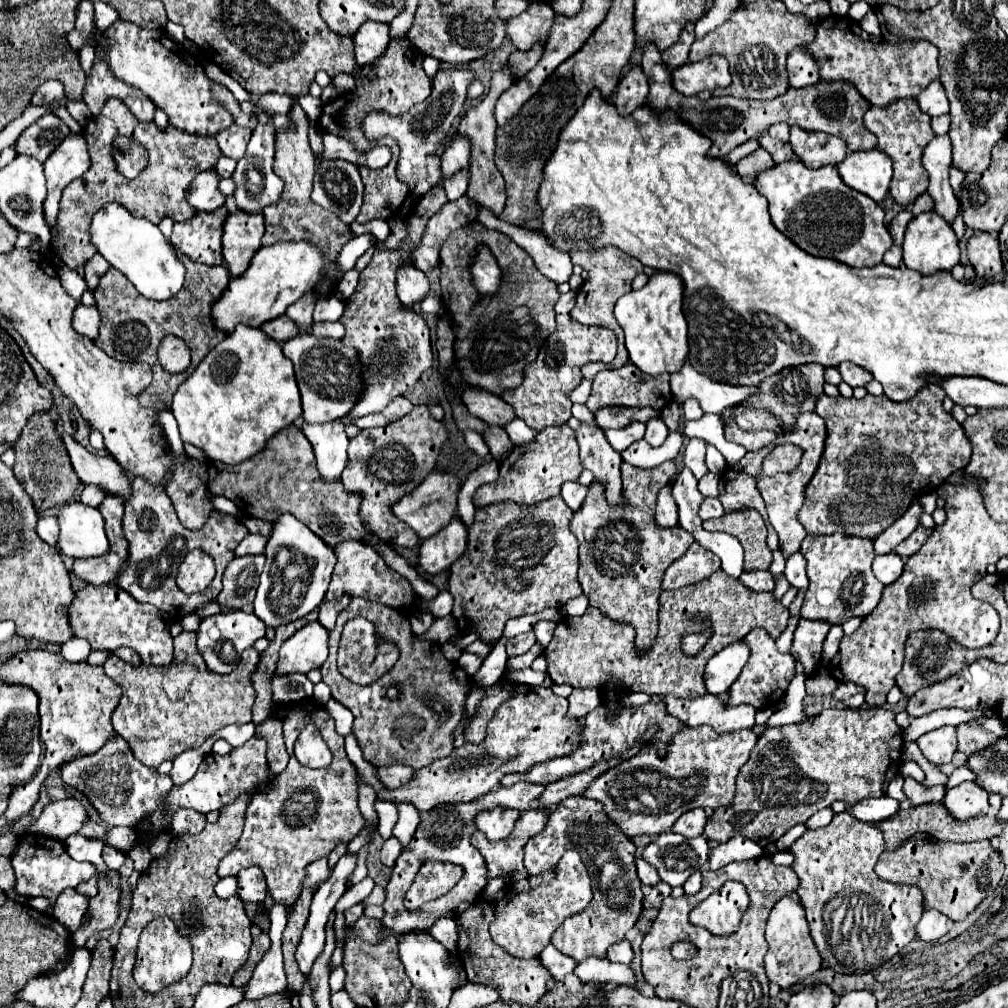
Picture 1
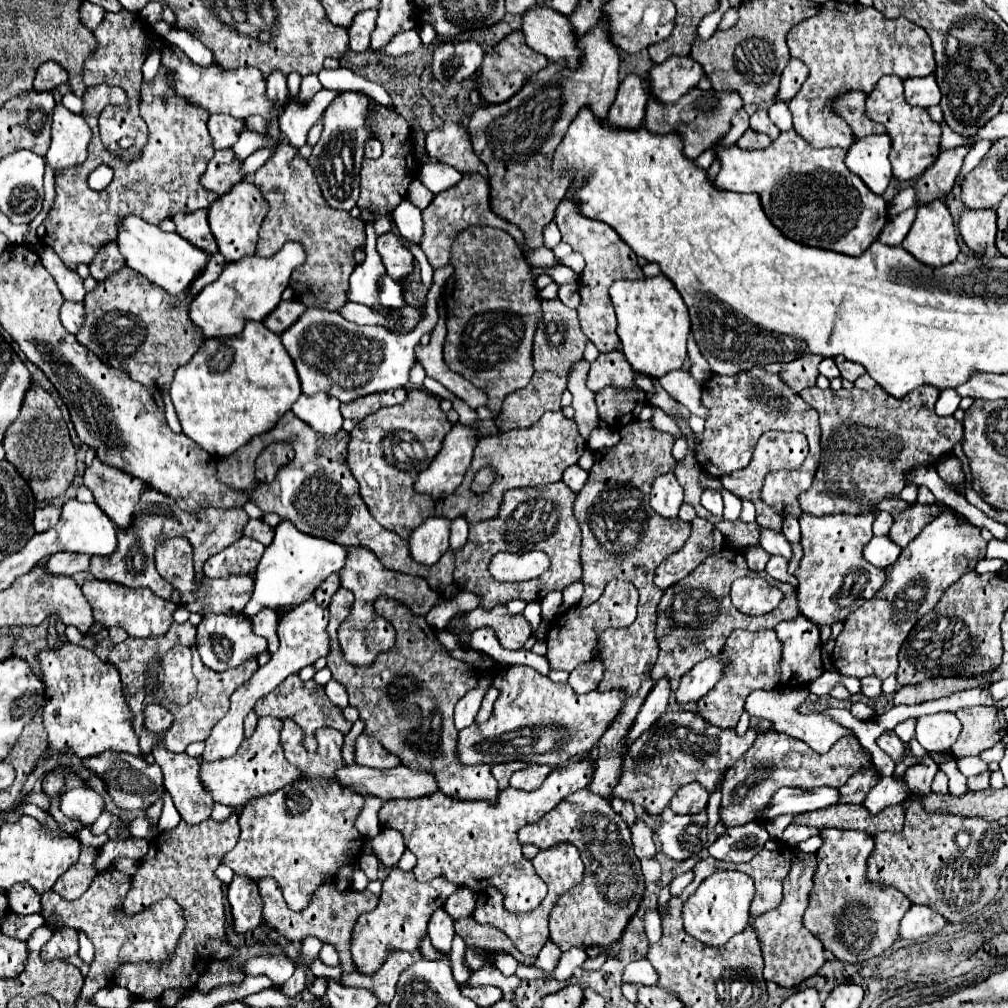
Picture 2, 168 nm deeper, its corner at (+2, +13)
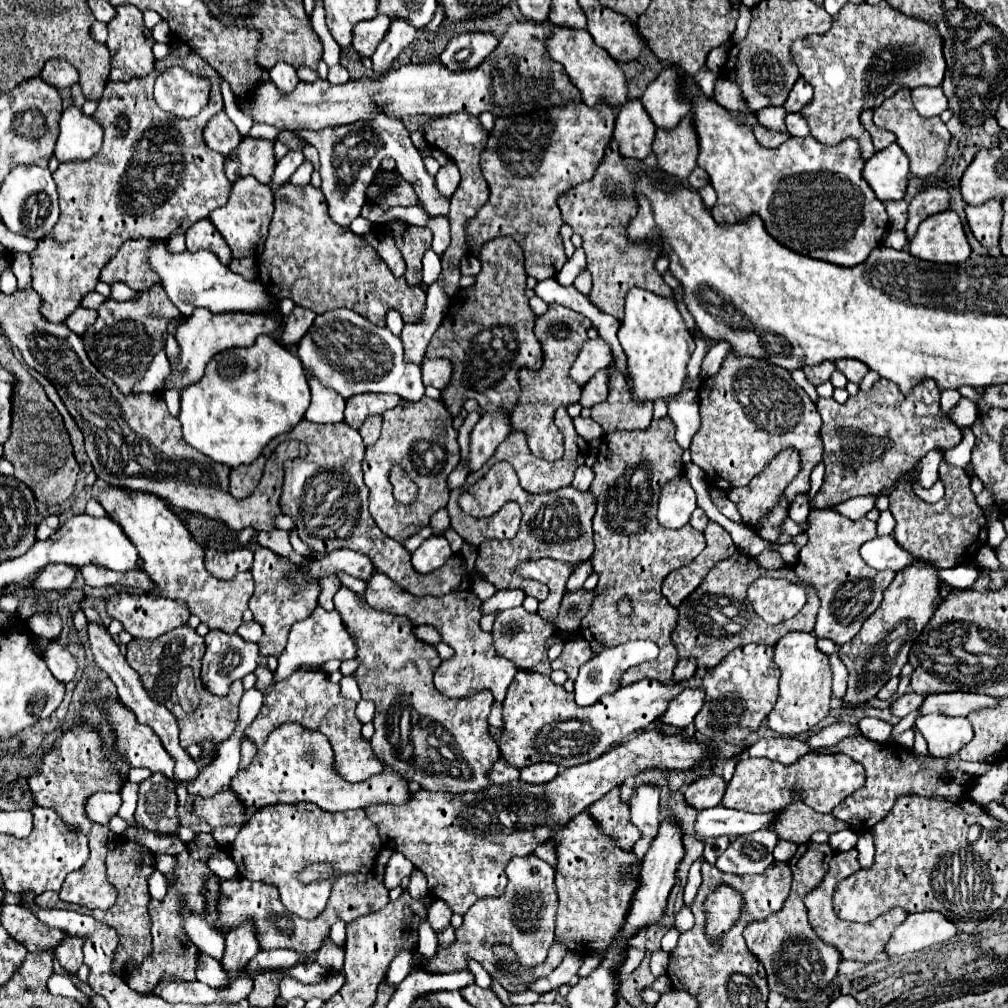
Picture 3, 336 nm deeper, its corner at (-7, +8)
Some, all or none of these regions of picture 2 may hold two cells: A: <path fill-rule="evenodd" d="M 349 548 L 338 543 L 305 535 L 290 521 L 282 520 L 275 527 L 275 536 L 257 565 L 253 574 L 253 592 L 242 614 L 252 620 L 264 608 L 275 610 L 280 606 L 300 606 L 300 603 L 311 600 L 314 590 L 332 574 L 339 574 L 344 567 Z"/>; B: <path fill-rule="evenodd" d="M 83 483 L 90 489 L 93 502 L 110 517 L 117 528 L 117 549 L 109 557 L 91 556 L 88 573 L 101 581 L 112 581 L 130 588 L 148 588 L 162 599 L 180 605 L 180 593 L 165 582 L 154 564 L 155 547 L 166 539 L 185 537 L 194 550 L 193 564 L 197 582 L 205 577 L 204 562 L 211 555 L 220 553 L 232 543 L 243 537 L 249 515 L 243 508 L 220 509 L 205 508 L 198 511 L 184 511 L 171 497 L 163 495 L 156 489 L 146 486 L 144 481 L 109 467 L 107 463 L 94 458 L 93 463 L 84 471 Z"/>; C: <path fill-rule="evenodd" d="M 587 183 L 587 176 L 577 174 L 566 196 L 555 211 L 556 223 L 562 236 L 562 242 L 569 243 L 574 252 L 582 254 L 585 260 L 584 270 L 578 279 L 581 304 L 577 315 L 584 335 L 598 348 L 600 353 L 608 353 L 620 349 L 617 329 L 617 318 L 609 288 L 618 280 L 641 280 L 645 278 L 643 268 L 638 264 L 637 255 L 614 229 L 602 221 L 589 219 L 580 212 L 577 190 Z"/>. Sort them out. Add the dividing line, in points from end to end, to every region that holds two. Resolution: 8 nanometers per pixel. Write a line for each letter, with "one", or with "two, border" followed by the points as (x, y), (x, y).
A: one
B: two, border (147, 487), (135, 506), (130, 528), (117, 528)
C: one

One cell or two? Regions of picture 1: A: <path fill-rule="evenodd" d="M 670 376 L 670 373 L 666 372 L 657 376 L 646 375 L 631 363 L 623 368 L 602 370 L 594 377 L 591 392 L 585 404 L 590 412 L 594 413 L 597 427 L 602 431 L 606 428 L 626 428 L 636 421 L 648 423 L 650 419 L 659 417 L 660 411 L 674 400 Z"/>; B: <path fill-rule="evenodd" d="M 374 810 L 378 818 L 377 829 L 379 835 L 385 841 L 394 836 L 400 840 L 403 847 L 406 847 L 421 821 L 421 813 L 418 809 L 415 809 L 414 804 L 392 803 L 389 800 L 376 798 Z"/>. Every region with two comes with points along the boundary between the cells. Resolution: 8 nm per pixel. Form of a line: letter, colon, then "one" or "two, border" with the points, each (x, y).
A: two, border (659, 411), (649, 406), (633, 407), (620, 405), (600, 407), (595, 413)
B: two, border (395, 803), (397, 820), (391, 829), (393, 835)

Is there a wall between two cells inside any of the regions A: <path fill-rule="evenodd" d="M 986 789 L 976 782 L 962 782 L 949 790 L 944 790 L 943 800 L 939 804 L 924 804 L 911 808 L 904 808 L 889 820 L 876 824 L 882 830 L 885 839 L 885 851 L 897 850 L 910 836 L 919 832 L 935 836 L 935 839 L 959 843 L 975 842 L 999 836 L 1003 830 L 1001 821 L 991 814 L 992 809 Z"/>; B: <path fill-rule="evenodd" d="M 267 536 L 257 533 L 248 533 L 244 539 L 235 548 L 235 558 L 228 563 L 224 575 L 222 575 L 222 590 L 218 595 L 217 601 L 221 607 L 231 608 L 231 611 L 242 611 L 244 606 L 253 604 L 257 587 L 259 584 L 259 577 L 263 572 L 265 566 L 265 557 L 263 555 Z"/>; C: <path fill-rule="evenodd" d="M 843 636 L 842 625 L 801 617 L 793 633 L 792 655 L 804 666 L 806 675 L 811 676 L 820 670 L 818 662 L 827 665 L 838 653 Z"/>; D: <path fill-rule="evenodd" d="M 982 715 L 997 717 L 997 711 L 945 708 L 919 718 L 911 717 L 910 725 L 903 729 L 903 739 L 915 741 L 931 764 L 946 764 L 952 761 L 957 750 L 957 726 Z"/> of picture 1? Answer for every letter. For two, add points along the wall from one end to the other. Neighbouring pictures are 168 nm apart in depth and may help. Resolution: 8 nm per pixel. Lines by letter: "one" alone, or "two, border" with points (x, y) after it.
A: two, border (941, 802), (949, 814), (959, 822), (974, 816), (990, 814)
B: two, border (262, 554), (247, 554), (235, 557)
C: two, border (833, 625), (829, 628), (823, 639), (820, 654), (822, 661)
D: two, border (956, 727), (953, 725), (940, 726), (923, 733), (915, 741)

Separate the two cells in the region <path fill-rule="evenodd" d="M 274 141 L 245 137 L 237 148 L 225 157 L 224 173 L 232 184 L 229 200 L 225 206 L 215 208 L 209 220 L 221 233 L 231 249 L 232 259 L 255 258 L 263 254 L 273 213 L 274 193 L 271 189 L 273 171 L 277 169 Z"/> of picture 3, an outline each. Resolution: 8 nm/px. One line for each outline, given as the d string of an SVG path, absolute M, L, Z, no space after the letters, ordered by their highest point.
M245 137L237 148L225 157L224 173L231 184L240 178L253 176L262 184L269 185L273 171L277 169L274 141Z
M248 176L240 178L232 185L227 204L215 208L208 218L227 242L232 252L232 259L258 259L263 254L273 213L275 213L275 205L271 186L262 184L253 176Z

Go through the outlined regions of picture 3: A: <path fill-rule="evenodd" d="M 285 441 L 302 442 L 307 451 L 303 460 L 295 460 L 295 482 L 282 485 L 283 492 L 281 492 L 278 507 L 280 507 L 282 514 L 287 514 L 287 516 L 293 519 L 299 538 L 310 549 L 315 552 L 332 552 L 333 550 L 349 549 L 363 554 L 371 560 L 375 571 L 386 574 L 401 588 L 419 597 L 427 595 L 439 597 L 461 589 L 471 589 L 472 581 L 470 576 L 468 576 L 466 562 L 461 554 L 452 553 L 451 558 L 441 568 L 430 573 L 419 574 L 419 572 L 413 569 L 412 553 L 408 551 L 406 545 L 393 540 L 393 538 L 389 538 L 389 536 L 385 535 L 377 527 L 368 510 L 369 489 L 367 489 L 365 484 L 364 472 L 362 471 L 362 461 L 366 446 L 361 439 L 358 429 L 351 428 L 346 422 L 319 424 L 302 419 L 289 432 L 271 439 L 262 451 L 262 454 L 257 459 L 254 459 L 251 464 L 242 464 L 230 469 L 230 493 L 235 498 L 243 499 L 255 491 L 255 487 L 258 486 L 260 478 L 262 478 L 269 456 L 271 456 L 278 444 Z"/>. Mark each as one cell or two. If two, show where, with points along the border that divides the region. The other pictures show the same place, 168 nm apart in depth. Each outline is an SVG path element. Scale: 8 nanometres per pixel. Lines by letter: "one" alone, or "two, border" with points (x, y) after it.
A: one

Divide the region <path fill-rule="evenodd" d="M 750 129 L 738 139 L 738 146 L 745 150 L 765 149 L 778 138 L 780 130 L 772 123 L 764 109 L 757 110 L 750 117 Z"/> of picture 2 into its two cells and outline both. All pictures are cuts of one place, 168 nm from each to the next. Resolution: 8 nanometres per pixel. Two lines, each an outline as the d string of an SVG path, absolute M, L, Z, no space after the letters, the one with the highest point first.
M764 109L757 110L751 115L749 124L749 127L752 128L752 130L765 133L765 135L768 135L768 137L773 140L777 139L781 132L776 128L776 125L772 123L769 114L767 111L764 111Z
M750 128L738 139L737 144L745 150L757 150L765 149L772 141L773 139L770 139L765 133L754 131Z

